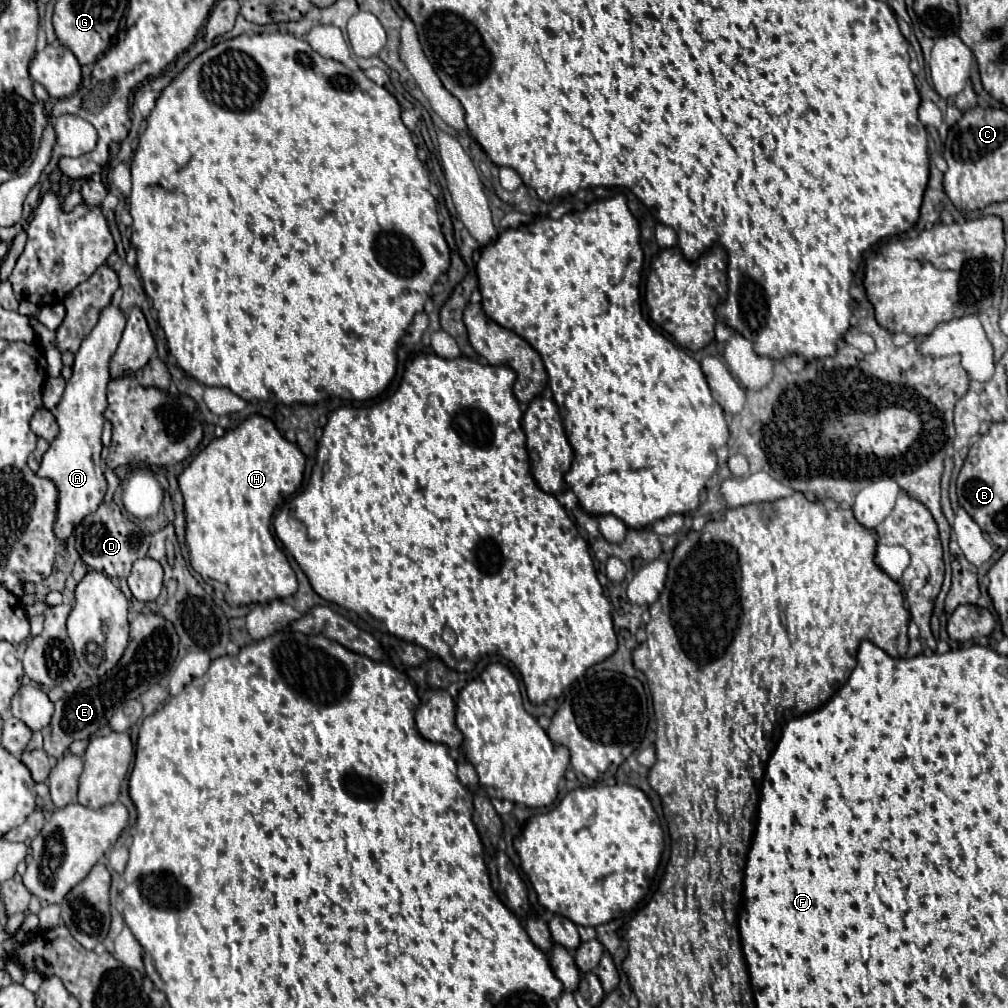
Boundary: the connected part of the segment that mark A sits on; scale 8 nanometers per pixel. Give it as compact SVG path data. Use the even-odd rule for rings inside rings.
M109 304L91 334L83 340L79 352L75 354L73 374L65 386L61 402L55 408L55 418L59 424L59 436L51 442L49 450L41 460L41 468L37 474L41 478L49 478L55 482L59 490L57 502L57 520L53 524L57 540L65 546L73 530L83 522L83 518L103 502L107 480L103 476L101 464L101 430L105 424L107 410L107 384L109 384L109 358L119 346L121 334L125 328L125 316L119 308Z

